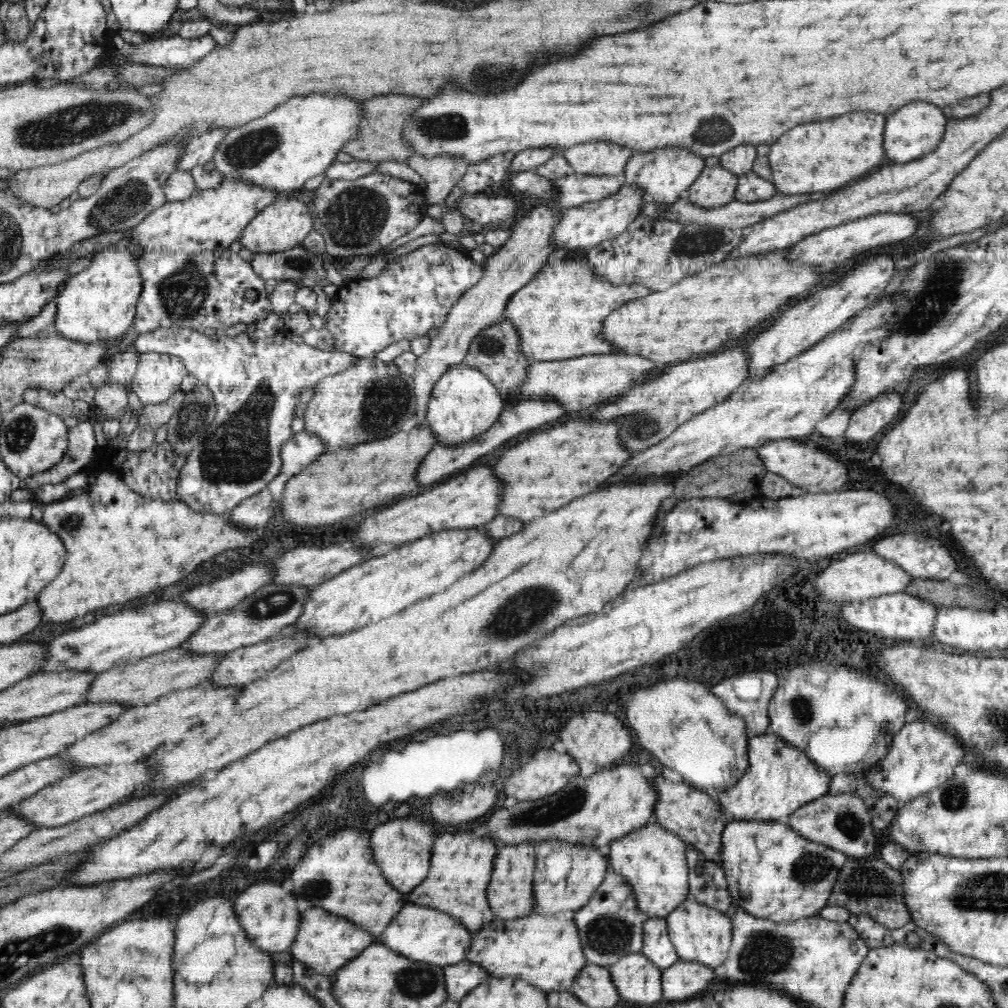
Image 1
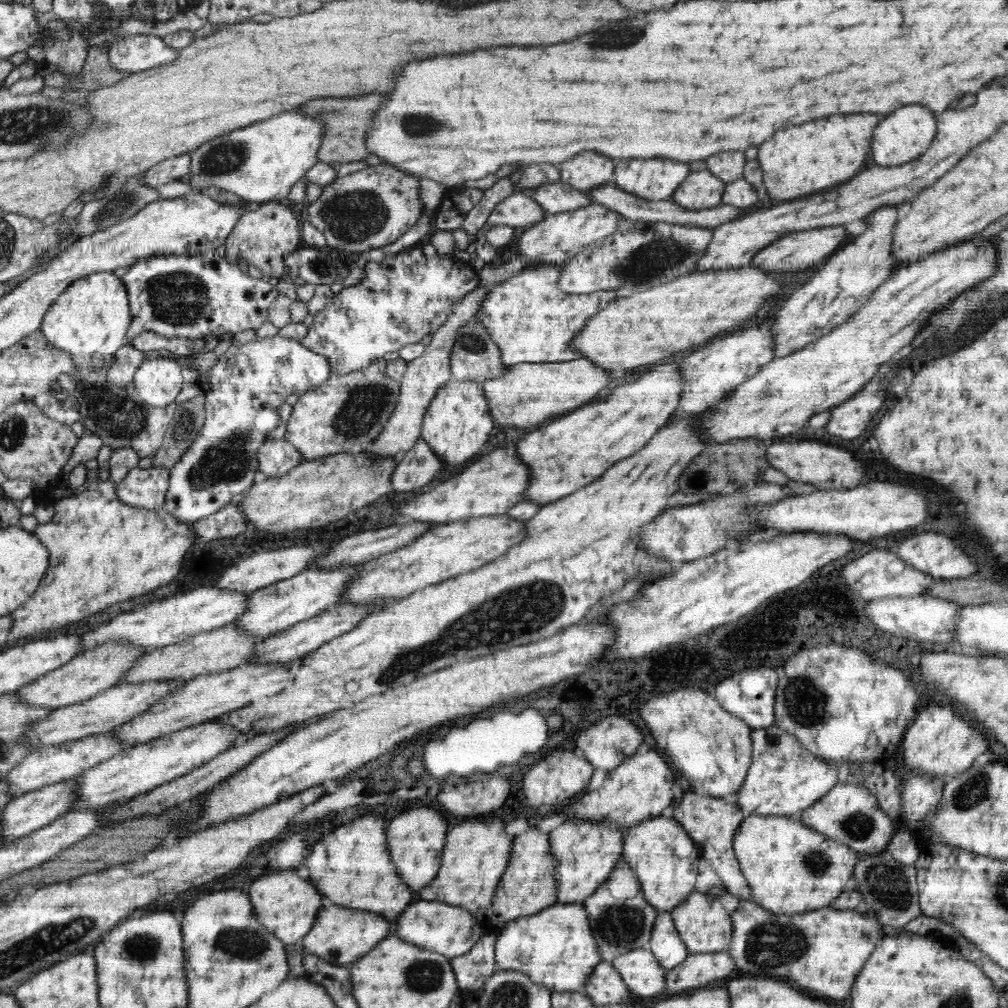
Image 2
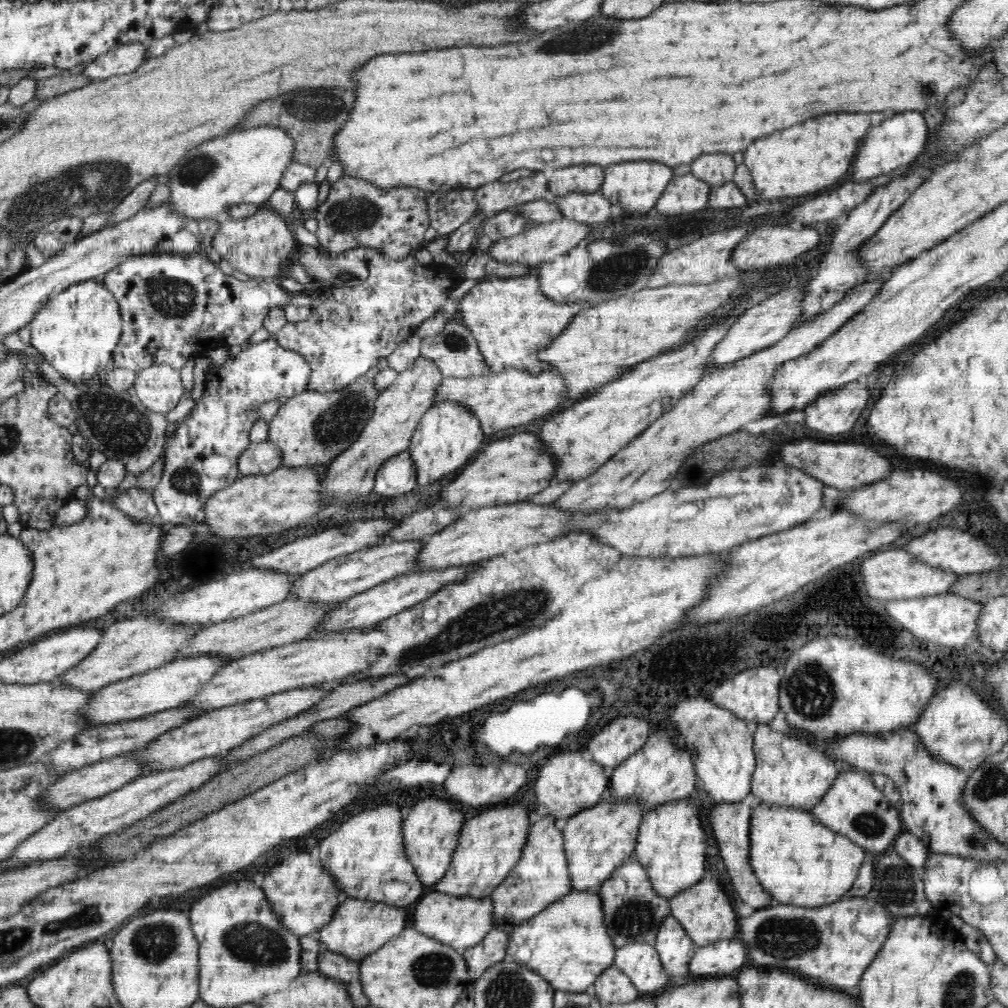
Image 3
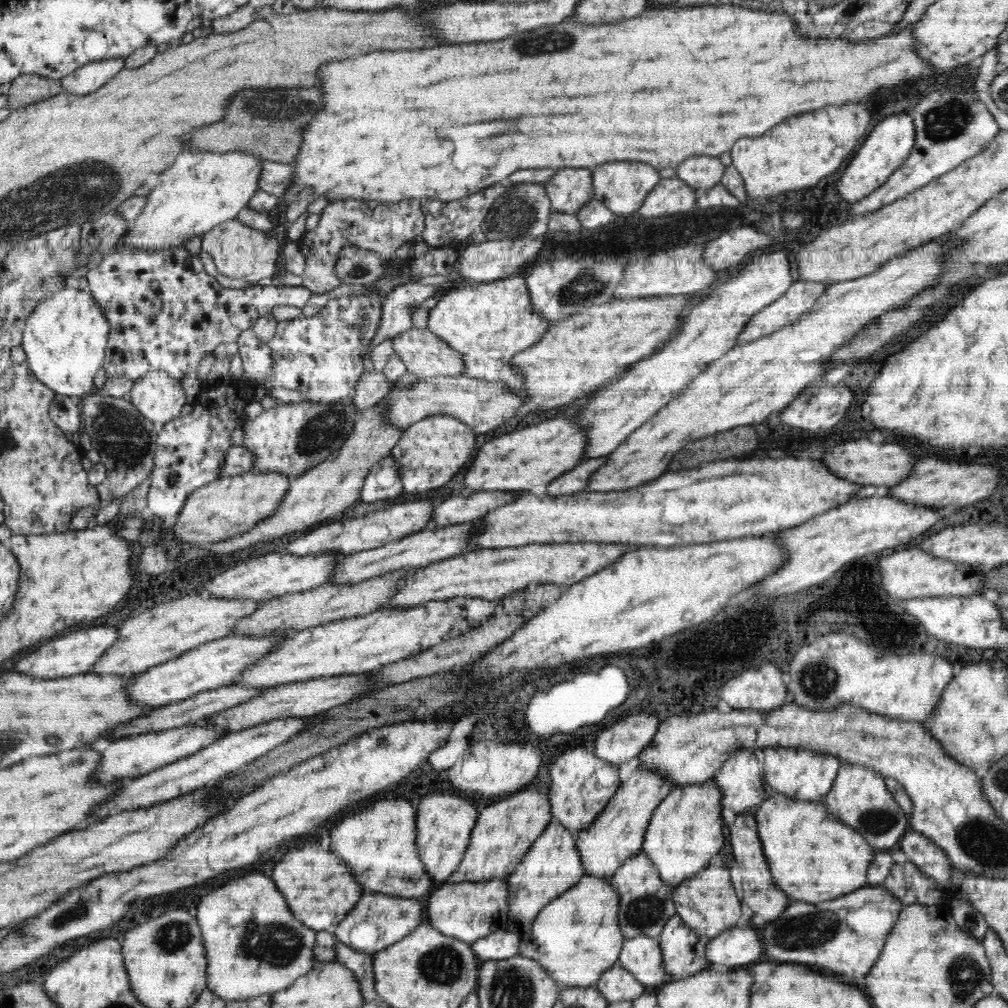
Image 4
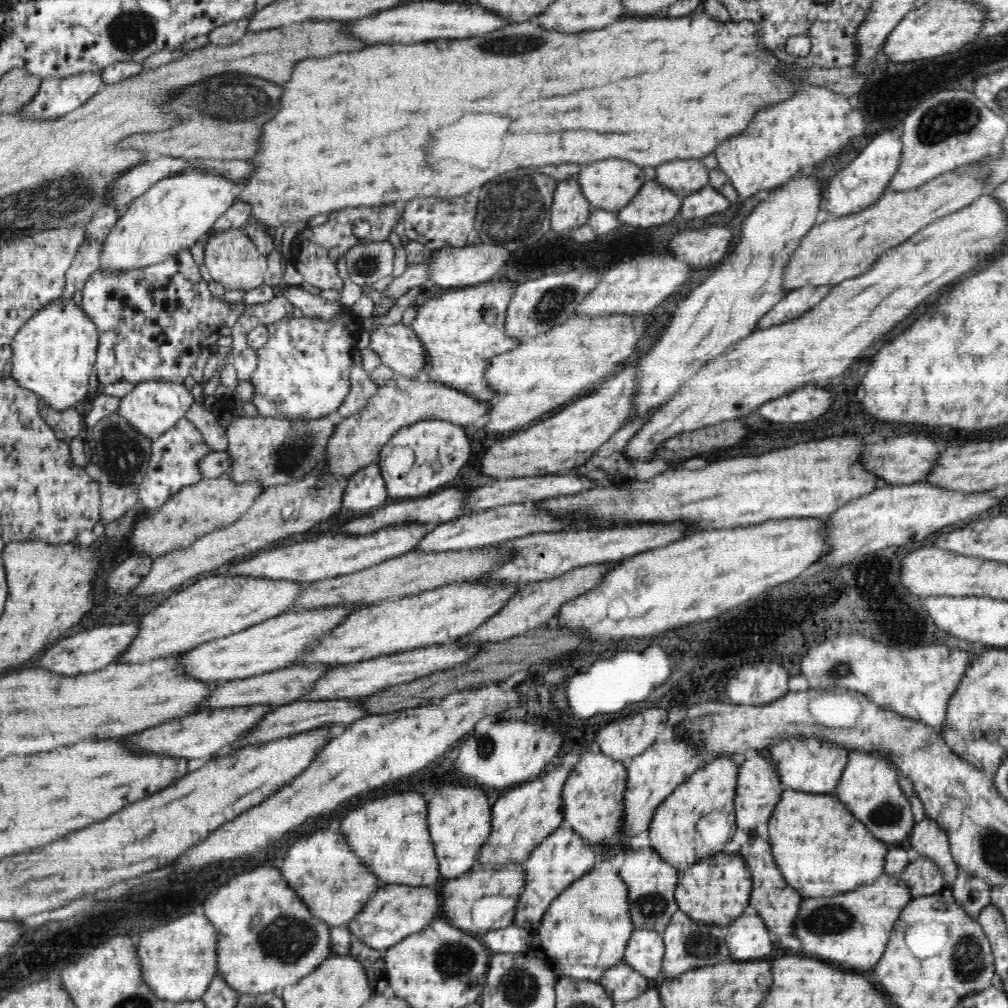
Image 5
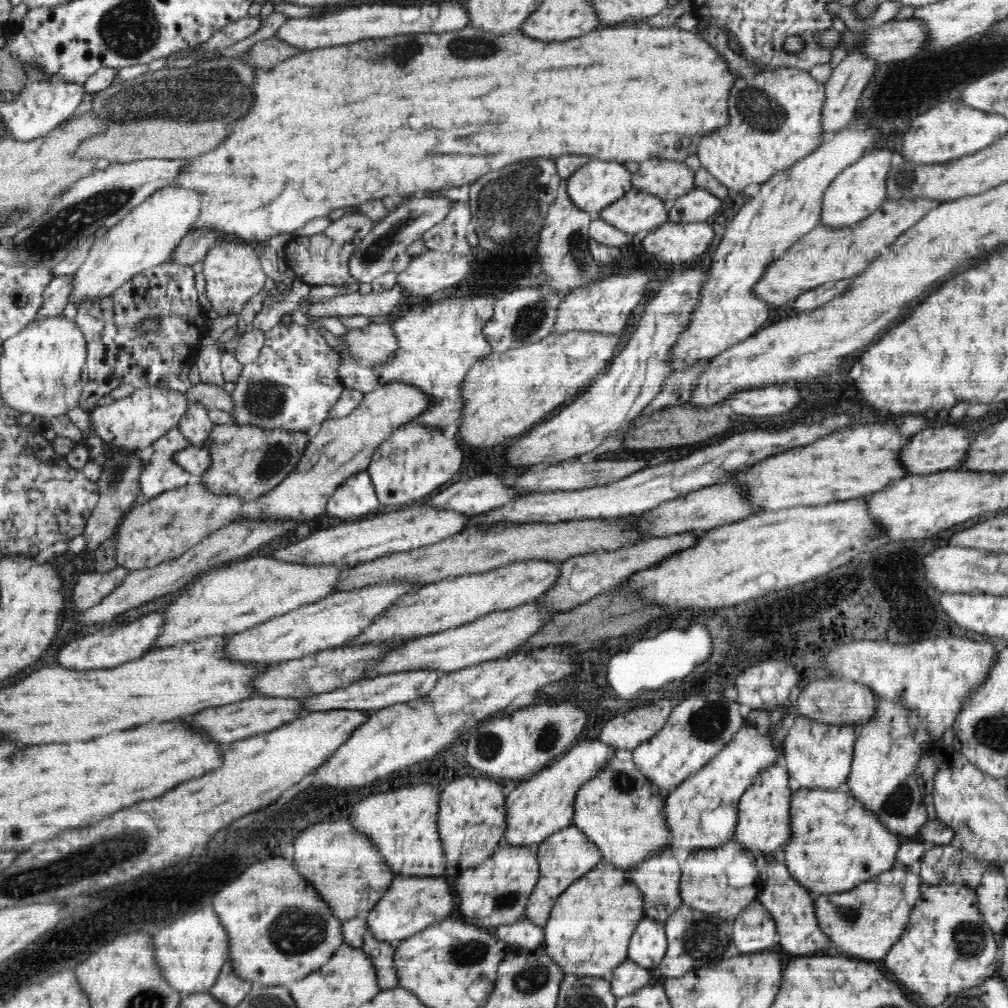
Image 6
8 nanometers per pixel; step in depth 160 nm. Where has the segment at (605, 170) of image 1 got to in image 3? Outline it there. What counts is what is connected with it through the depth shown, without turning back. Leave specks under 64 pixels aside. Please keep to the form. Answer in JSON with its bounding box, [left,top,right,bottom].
[548,164,604,198]

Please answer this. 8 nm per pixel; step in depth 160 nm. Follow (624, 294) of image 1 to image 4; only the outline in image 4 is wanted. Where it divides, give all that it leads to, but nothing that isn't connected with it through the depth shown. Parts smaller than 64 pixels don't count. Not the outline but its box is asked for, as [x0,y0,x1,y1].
[427,278,551,392]

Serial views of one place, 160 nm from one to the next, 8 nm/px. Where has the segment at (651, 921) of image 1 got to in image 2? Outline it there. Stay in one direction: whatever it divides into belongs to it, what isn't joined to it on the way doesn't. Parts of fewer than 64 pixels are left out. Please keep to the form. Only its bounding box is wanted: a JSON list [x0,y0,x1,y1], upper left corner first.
[648,911,688,972]

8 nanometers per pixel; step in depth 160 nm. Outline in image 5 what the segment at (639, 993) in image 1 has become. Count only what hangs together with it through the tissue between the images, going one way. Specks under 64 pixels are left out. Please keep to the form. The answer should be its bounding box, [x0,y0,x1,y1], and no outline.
[623,929,665,979]

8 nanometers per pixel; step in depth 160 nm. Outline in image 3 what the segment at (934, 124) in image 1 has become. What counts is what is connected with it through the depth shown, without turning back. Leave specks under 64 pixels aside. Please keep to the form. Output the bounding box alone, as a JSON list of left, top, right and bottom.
[852,111,929,181]

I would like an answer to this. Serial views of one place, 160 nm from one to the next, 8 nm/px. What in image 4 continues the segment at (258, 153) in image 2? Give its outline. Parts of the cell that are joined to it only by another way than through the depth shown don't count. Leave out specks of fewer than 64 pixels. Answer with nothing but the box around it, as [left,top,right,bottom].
[121,151,262,250]

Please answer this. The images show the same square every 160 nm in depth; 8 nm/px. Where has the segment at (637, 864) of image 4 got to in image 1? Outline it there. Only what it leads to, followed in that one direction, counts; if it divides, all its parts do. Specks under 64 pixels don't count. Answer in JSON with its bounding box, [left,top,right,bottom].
[571,870,649,968]

